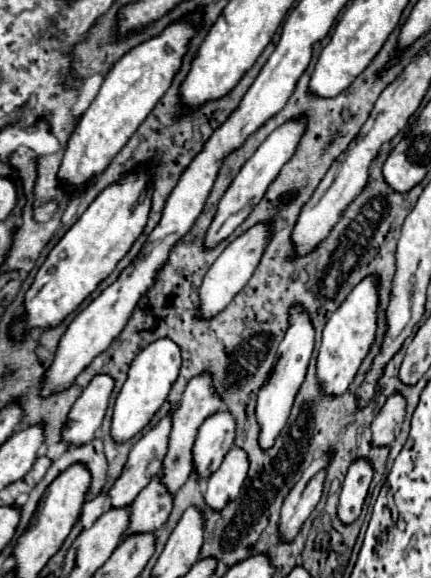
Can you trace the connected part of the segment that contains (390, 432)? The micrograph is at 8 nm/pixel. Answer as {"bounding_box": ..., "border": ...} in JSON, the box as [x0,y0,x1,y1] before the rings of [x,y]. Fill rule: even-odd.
{"bounding_box":[370,393,406,447],"border":[[[394,393],[392,397],[388,397],[386,405],[380,409],[380,413],[370,425],[370,431],[372,431],[370,443],[374,447],[386,447],[394,443],[404,421],[404,409],[406,409],[406,401],[400,393]]]}

